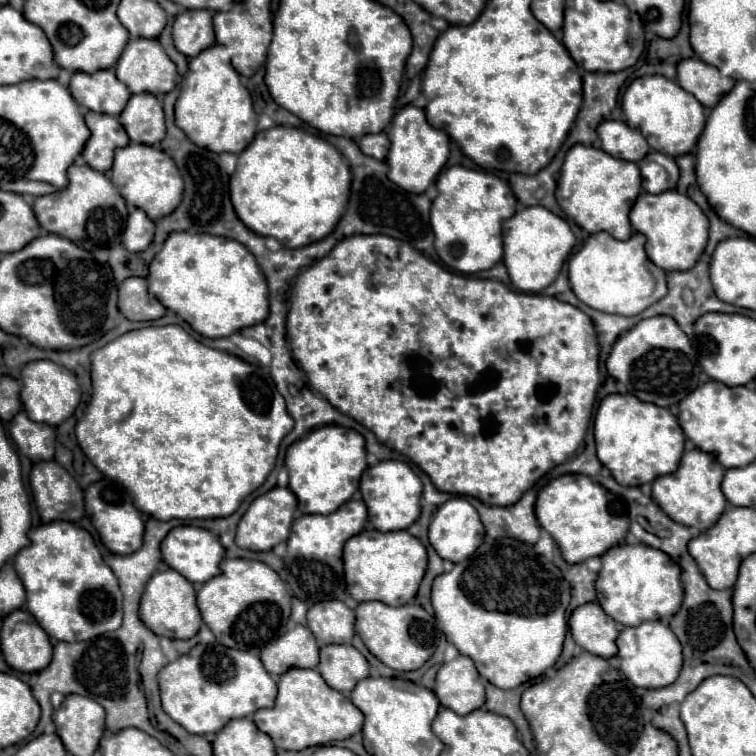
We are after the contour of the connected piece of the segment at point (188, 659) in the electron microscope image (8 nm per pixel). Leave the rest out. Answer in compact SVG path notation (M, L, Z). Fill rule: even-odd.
M219 643L195 645L187 655L165 665L159 673L159 687L163 711L195 735L217 733L231 719L273 707L277 697L277 683L265 671L259 651L229 649Z

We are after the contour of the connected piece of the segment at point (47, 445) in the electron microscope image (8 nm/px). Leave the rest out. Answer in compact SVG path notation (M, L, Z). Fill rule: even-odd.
M19 411L9 427L9 433L23 455L31 461L53 459L55 455L55 429L47 423L31 421L25 411Z

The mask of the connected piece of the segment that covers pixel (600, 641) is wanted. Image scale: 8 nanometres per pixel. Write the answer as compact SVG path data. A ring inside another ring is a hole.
M597 601L585 603L573 611L569 619L569 629L579 647L599 657L613 657L617 653L617 623L605 615Z

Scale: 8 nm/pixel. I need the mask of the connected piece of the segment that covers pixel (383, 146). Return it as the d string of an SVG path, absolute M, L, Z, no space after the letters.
M377 133L377 135L363 135L359 139L359 147L365 155L375 157L379 161L385 159L387 151L389 151L389 139L385 133Z

